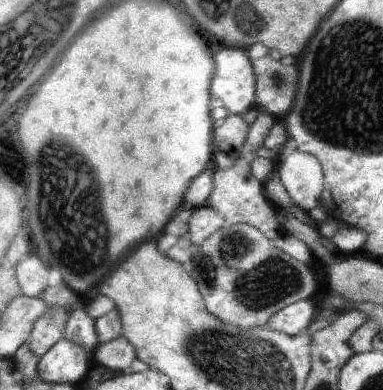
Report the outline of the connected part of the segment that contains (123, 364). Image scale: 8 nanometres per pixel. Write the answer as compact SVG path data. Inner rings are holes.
M122 335L106 344L99 344L94 350L94 362L112 372L130 372L132 362L137 359L135 348Z

